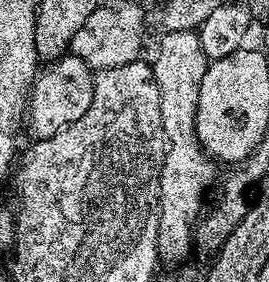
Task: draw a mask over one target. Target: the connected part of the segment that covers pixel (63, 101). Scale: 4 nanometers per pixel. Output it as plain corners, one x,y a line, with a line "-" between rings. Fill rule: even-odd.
66,54
51,66
39,73
32,81
31,89
26,97
26,124
33,132
36,140
50,138
66,126
78,122
86,110
90,110
90,102
94,98
93,69
88,67
82,58

